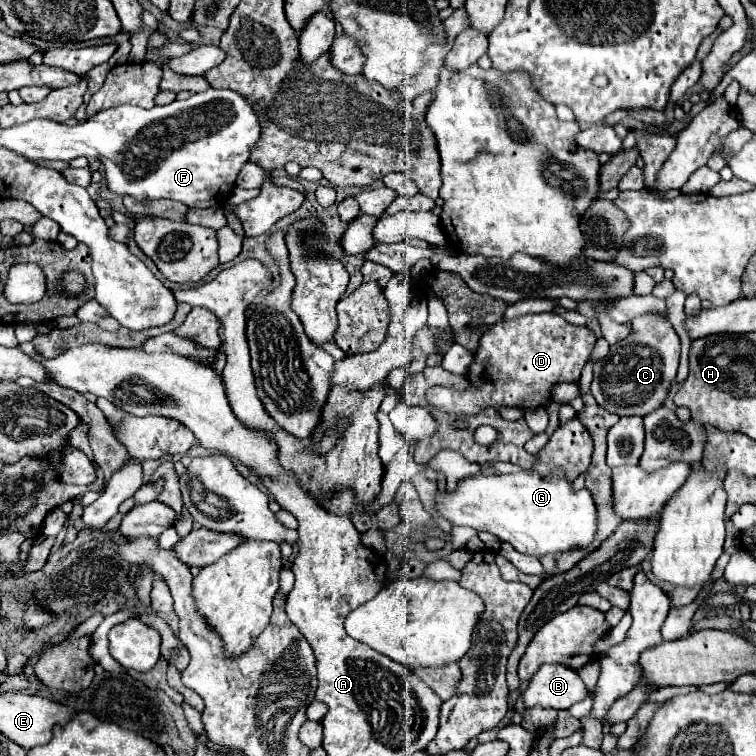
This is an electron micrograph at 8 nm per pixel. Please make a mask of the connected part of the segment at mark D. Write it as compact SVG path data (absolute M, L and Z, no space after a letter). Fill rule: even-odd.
M554 312L520 316L508 322L500 320L480 338L480 348L468 372L472 388L466 392L428 392L428 400L440 410L456 414L476 414L484 406L498 408L500 404L526 410L544 406L550 400L550 388L554 384L580 380L594 342L594 332L586 326L574 326Z

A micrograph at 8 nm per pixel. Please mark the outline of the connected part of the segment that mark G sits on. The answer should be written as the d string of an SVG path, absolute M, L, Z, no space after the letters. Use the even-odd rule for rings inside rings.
M518 472L518 474L500 474L486 476L476 474L458 482L454 490L436 490L434 494L438 516L446 518L452 526L470 526L476 530L488 530L498 536L502 542L510 542L518 552L530 556L556 556L568 552L574 546L588 546L596 534L596 506L586 488L574 492L572 482L564 478L564 474L542 476L538 472Z

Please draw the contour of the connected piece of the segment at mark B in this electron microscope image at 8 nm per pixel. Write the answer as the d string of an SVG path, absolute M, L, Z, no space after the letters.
M544 664L524 692L524 706L540 704L542 708L570 708L588 696L588 688L578 670L564 664Z

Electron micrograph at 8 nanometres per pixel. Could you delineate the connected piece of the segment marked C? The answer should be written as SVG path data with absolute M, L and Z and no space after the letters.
M638 316L632 320L632 336L616 342L608 356L594 366L592 396L600 406L618 416L644 416L662 406L678 372L680 338L668 318Z

